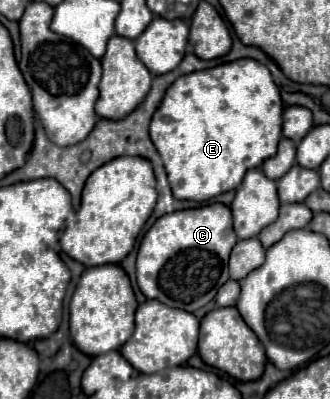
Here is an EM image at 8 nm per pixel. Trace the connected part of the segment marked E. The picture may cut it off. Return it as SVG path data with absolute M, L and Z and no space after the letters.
M256 59L230 61L178 77L166 89L150 123L150 137L164 161L174 197L204 203L220 193L236 189L248 169L260 167L264 159L276 154L278 139L282 137L282 109L280 89L268 67Z

